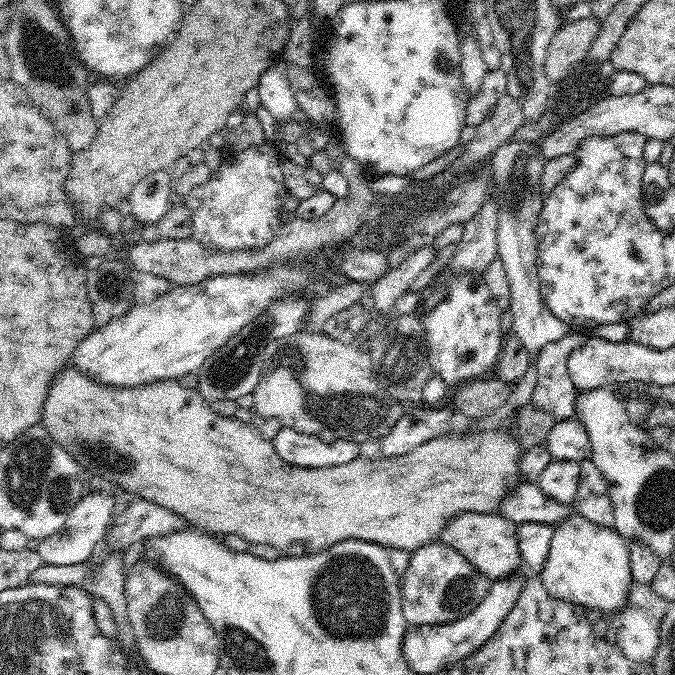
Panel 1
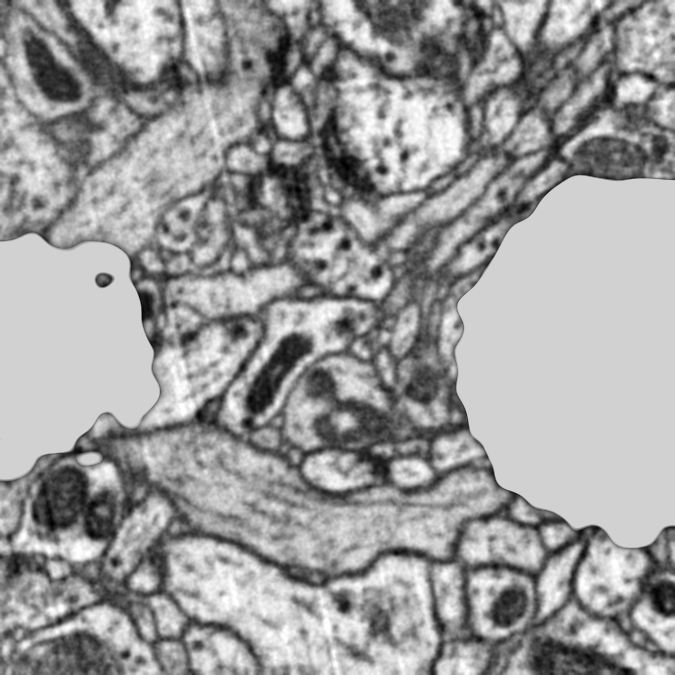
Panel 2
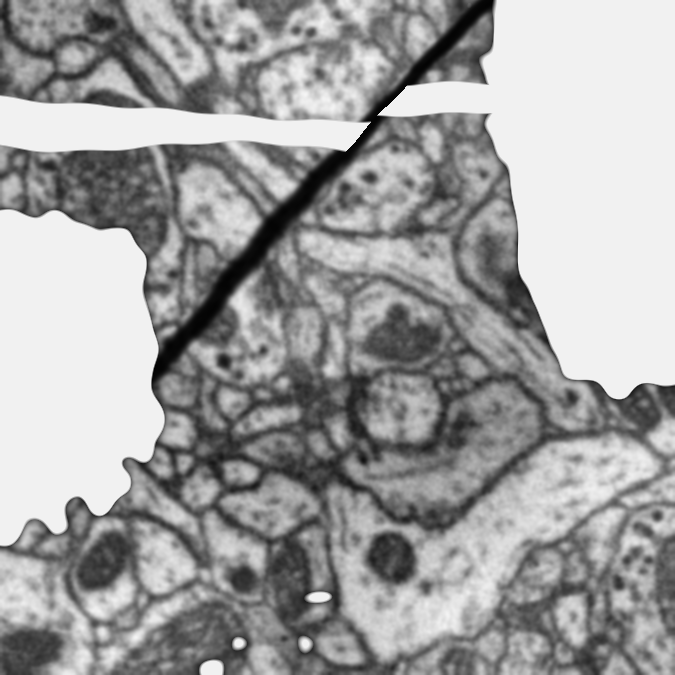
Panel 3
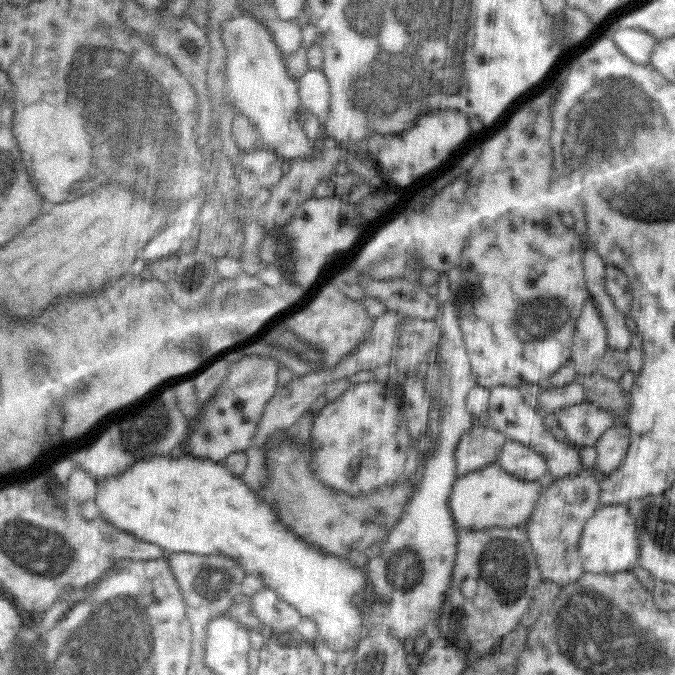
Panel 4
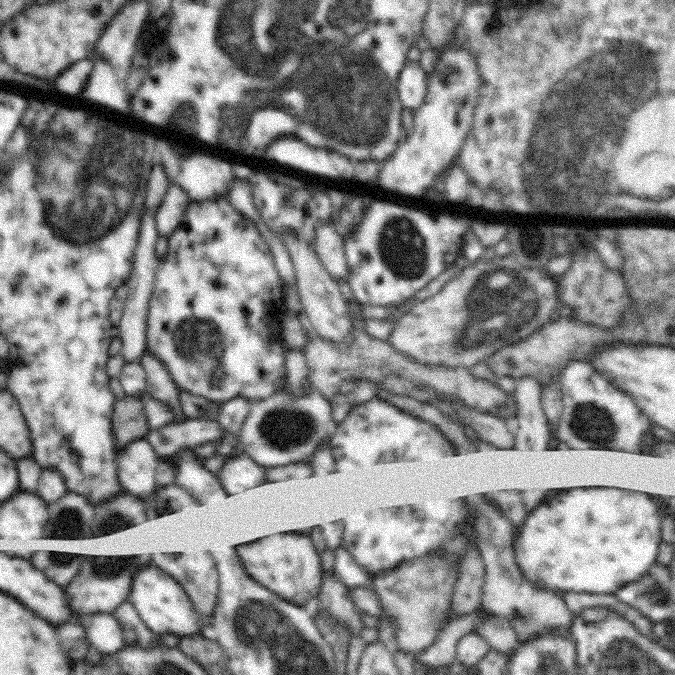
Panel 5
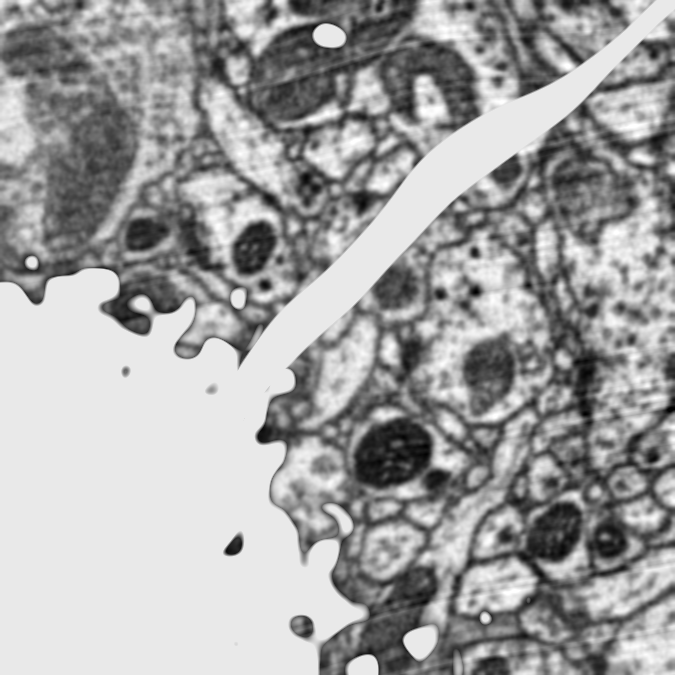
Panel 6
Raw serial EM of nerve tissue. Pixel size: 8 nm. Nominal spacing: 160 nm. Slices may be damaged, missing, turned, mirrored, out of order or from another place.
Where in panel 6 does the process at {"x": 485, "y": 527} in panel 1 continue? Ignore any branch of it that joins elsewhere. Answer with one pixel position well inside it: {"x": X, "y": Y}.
{"x": 391, "y": 547}

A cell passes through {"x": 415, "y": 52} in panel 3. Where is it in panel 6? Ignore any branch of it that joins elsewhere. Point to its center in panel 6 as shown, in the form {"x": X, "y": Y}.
{"x": 237, "y": 69}

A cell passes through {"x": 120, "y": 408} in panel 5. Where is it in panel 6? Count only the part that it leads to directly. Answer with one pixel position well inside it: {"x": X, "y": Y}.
{"x": 573, "y": 452}

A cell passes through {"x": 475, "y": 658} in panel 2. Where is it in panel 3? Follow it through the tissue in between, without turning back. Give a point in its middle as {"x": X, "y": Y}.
{"x": 334, "y": 641}

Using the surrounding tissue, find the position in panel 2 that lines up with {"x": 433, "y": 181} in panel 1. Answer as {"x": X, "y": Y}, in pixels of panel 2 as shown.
{"x": 455, "y": 193}

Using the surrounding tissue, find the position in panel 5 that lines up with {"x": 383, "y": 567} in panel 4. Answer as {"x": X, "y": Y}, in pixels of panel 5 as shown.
{"x": 373, "y": 610}

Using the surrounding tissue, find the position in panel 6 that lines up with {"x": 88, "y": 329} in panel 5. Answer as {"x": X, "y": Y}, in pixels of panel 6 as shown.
{"x": 601, "y": 348}

